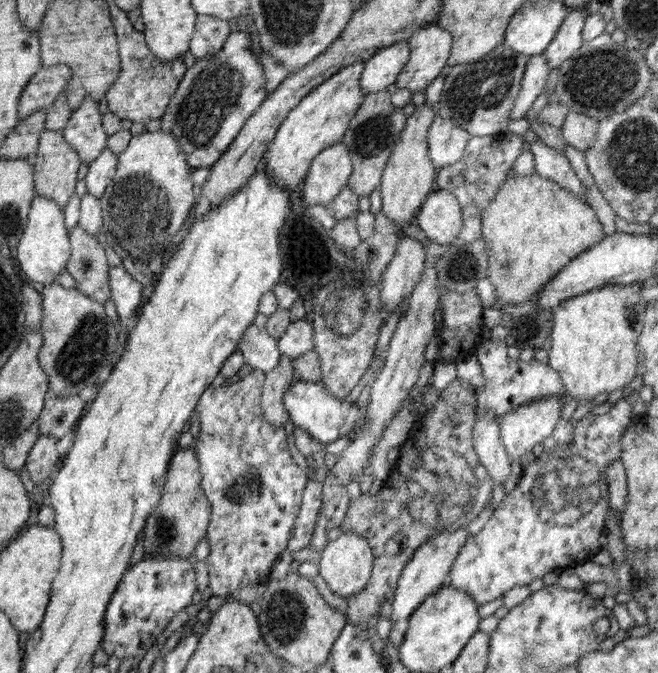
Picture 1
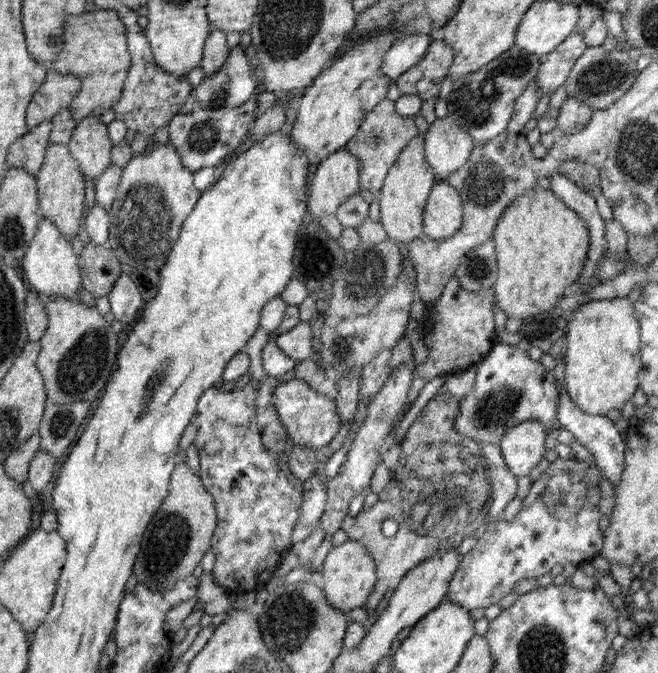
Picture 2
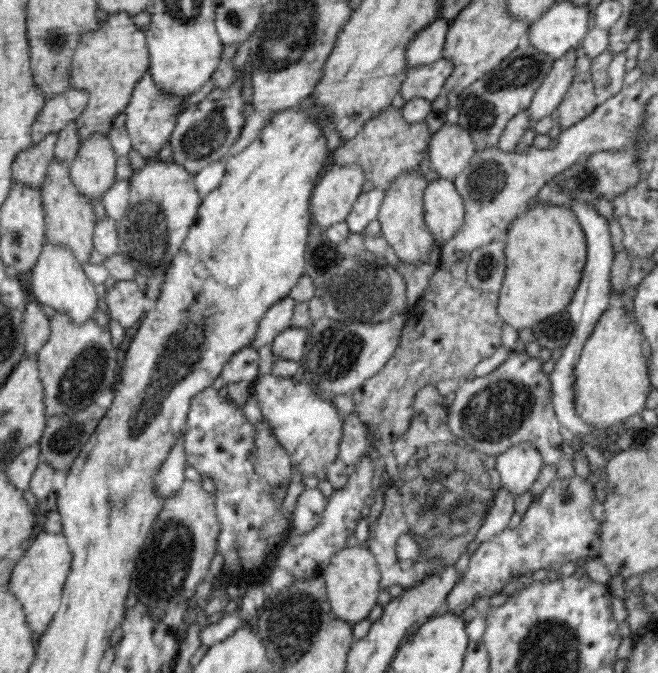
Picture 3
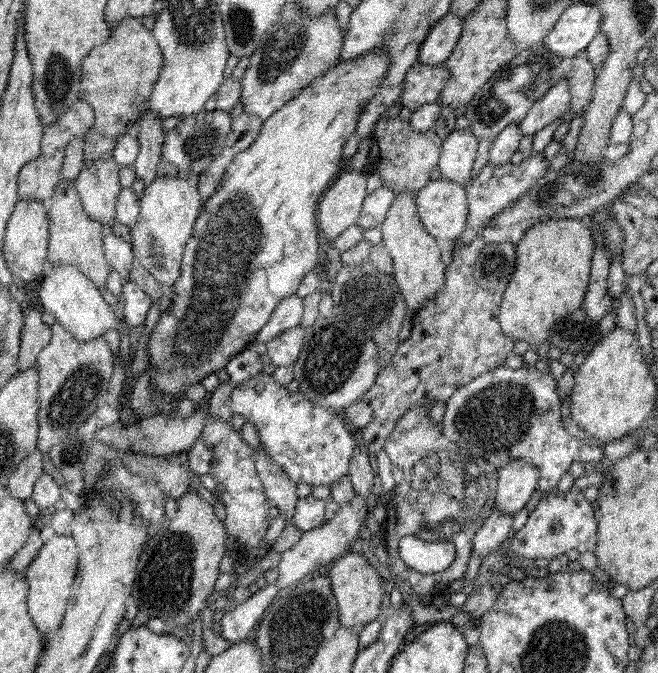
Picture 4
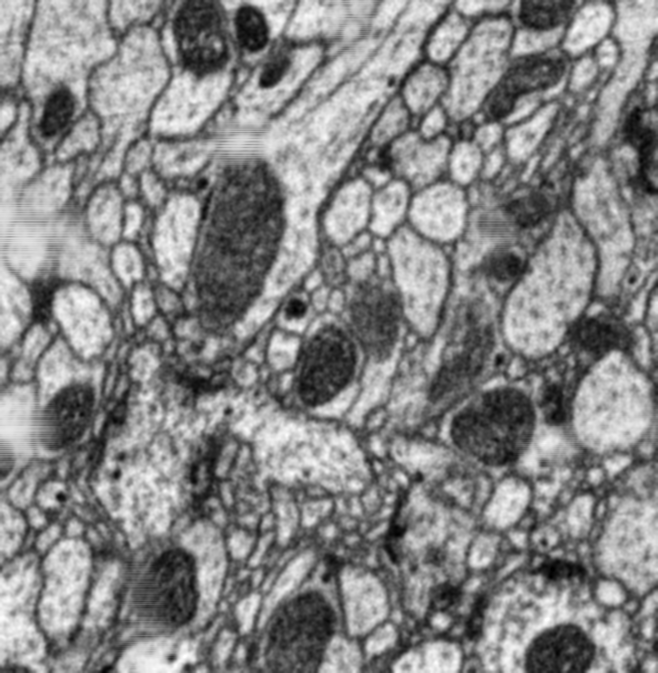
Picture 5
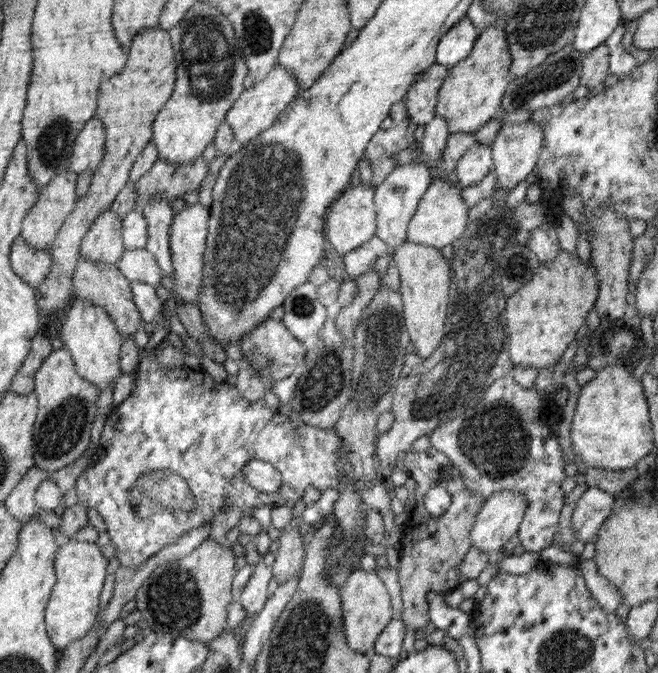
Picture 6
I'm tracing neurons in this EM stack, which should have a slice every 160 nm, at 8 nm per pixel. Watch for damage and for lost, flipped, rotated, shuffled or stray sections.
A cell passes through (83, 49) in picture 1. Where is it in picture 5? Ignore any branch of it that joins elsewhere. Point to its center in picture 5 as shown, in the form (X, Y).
(122, 91)

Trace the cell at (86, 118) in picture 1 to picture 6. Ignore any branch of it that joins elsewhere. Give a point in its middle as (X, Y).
(103, 244)

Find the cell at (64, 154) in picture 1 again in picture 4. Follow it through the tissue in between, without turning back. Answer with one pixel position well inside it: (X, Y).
(74, 238)

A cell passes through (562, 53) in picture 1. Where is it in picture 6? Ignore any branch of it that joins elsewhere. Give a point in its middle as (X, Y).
(516, 148)

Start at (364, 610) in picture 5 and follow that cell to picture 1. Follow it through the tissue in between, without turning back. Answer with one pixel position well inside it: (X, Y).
(346, 565)

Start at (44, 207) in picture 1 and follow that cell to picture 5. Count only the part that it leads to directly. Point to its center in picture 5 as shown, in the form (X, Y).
(85, 322)

